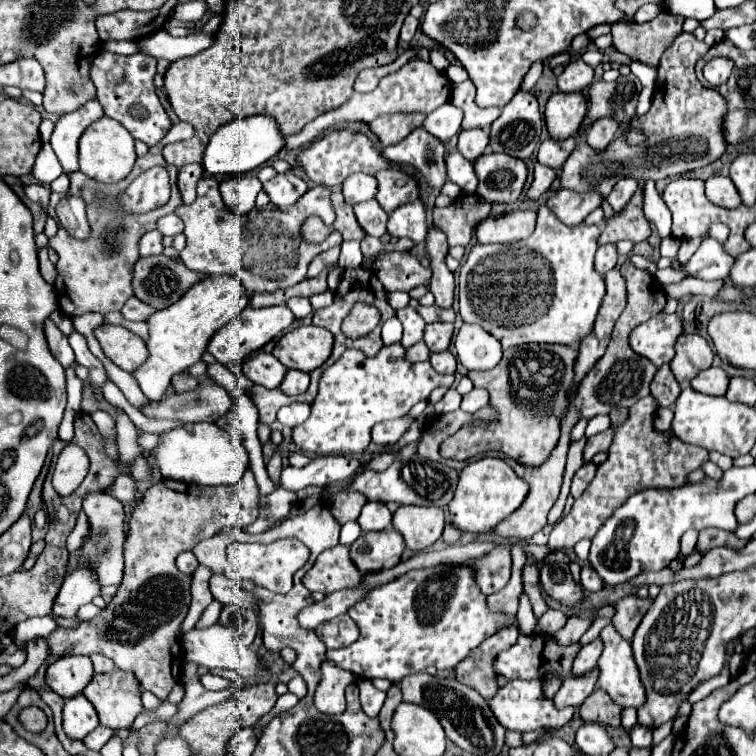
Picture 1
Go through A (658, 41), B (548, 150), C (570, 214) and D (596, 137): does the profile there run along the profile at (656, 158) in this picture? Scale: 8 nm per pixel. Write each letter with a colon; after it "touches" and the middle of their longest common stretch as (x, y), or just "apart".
A: touches (667, 47)
B: touches (567, 157)
C: touches (583, 193)
D: touches (599, 151)

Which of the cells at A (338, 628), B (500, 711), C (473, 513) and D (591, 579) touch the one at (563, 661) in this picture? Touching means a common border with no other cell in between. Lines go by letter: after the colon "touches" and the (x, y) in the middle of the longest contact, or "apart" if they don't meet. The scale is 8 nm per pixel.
A: apart
B: touches (525, 679)
C: apart
D: apart

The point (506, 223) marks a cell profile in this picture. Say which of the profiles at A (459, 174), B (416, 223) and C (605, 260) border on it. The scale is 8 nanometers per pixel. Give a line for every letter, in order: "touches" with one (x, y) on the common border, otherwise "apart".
A: apart
B: apart
C: apart

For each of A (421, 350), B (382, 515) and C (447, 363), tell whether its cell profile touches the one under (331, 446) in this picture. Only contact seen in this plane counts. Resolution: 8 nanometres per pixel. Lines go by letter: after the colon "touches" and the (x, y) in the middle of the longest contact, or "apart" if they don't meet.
A: touches (413, 361)
B: apart
C: touches (438, 371)

